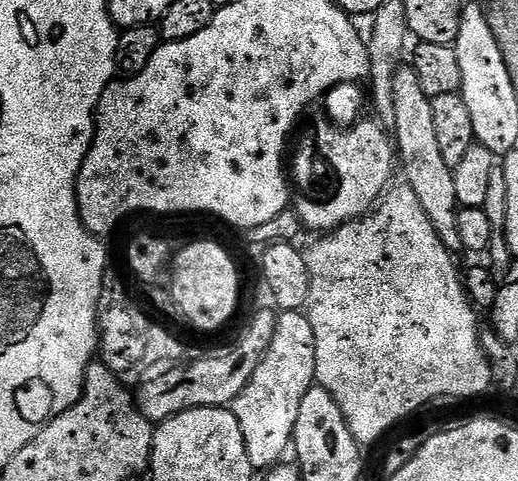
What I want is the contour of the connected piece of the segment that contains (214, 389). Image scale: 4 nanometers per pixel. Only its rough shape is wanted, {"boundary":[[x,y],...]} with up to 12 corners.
{"boundary":[[259,311],[224,355],[172,366],[137,391],[152,424],[230,408],[273,341]]}

